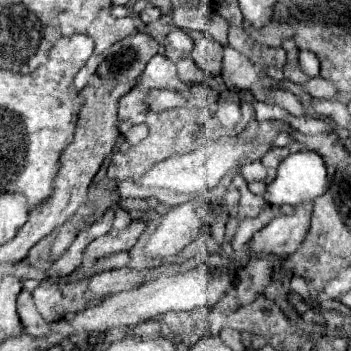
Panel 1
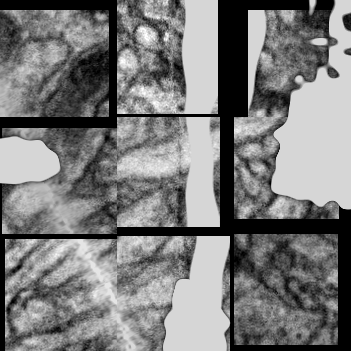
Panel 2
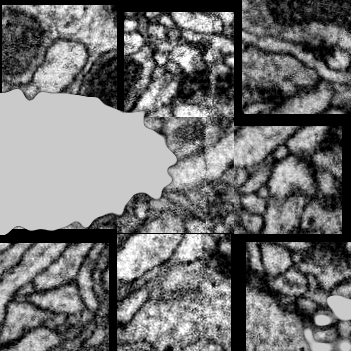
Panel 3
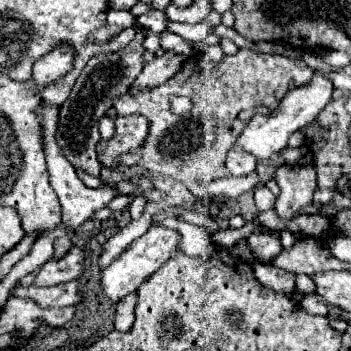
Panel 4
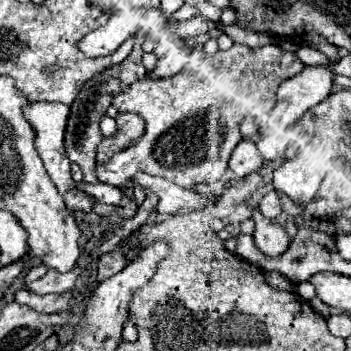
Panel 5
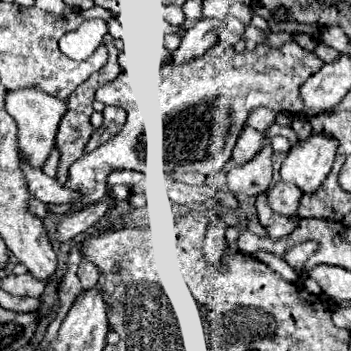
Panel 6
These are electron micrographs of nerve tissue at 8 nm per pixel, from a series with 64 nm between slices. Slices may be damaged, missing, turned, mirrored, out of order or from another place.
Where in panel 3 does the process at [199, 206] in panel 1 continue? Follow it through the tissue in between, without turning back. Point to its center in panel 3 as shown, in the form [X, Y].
[155, 241]

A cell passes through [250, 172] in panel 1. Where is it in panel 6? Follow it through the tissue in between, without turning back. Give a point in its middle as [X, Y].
[249, 144]

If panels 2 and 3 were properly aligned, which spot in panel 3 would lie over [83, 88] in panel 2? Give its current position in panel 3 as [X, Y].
[109, 89]

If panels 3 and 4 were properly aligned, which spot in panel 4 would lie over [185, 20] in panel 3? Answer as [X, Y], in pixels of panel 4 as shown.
[179, 9]

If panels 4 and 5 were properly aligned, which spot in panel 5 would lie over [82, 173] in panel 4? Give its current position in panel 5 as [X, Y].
[87, 177]

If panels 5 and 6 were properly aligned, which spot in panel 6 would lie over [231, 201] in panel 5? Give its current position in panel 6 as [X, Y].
[234, 195]

